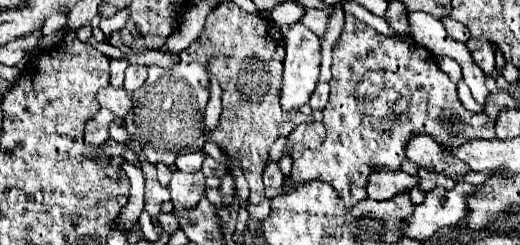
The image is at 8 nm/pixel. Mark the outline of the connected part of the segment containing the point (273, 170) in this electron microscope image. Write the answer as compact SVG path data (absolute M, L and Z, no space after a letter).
M269 162L265 172L263 172L263 184L265 187L281 188L283 186L283 172L279 168L279 162Z

